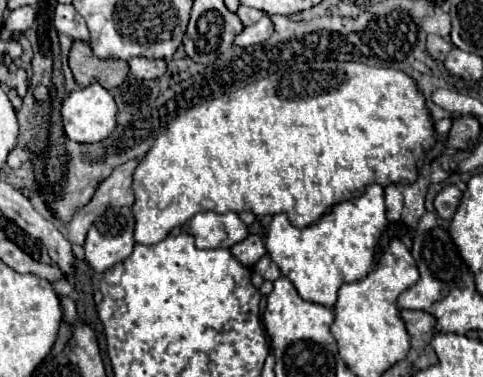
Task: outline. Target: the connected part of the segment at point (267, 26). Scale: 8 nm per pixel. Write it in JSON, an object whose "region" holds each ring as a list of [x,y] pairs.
{"region":[[[263,16],[257,24],[243,28],[243,32],[239,36],[235,36],[235,44],[241,46],[241,48],[253,46],[253,44],[267,40],[271,34],[273,34],[273,24],[271,24],[269,16]]]}

